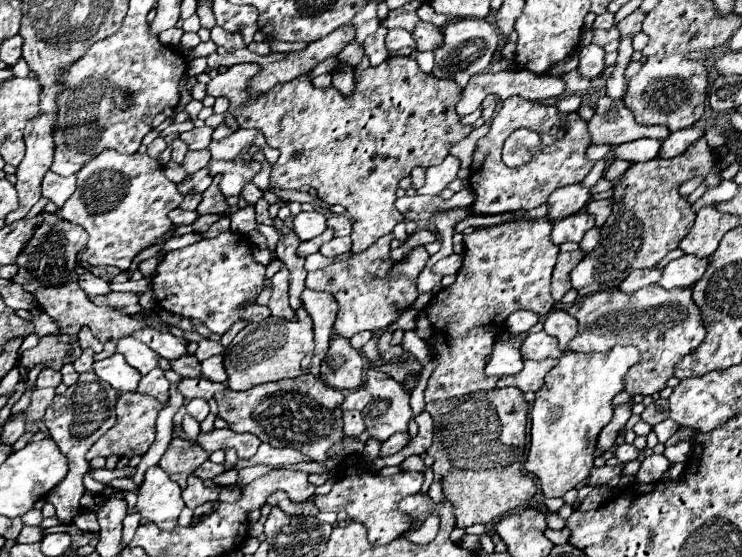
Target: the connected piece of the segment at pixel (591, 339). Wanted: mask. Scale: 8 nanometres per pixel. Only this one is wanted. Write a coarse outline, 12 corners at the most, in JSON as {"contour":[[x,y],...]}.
{"contour":[[691,289],[579,297],[569,349],[637,345],[631,397],[663,391],[705,337]]}

